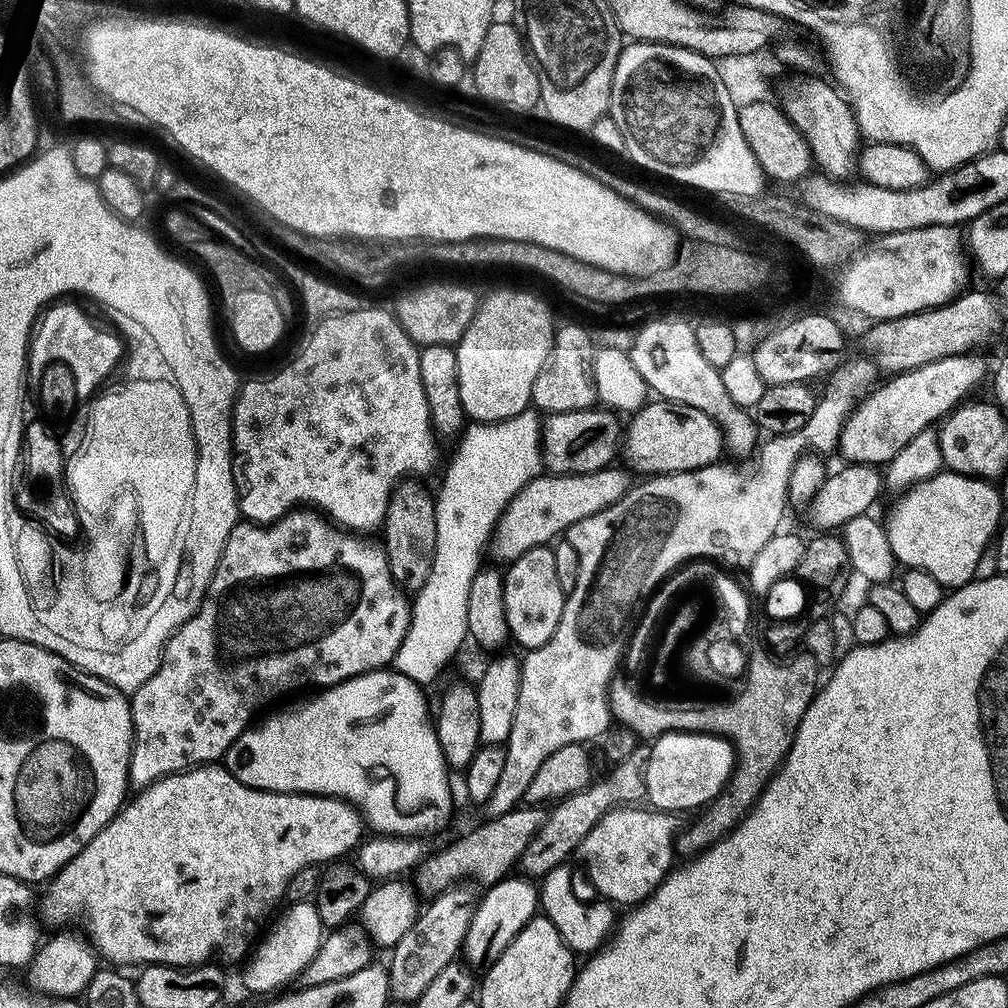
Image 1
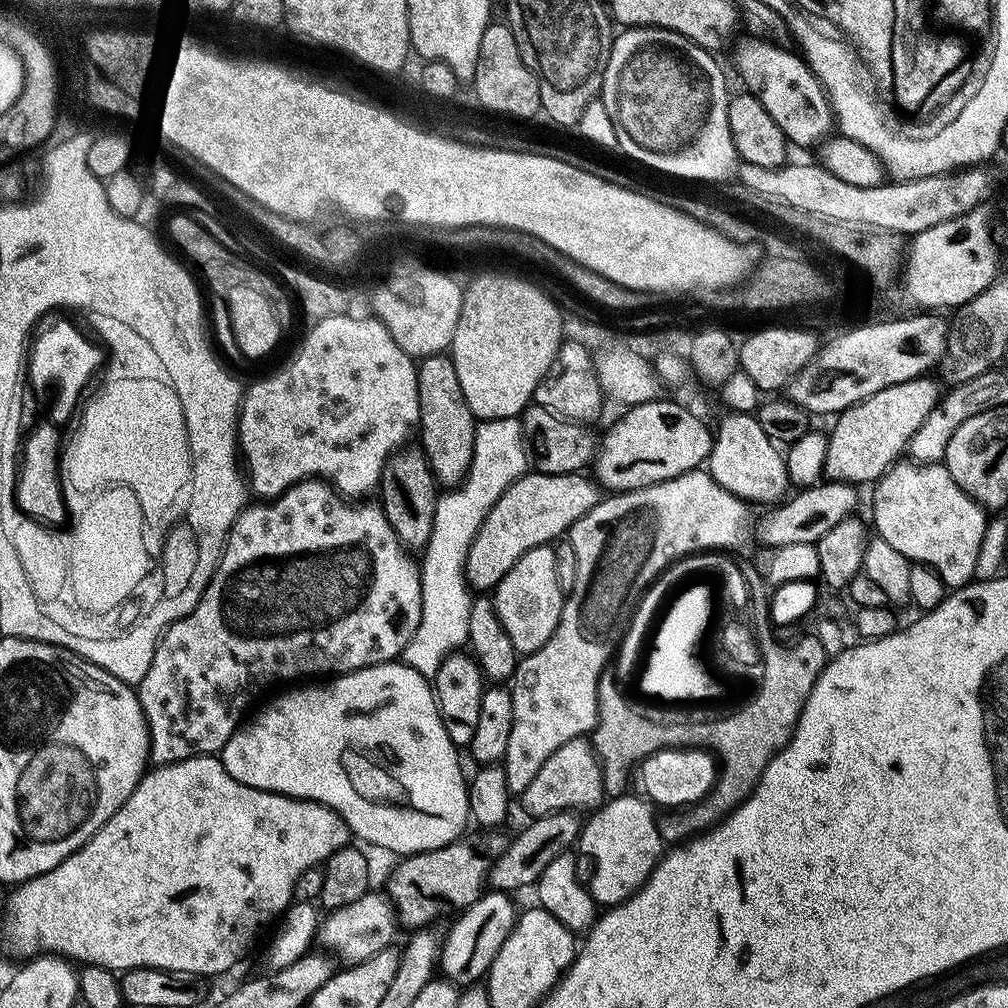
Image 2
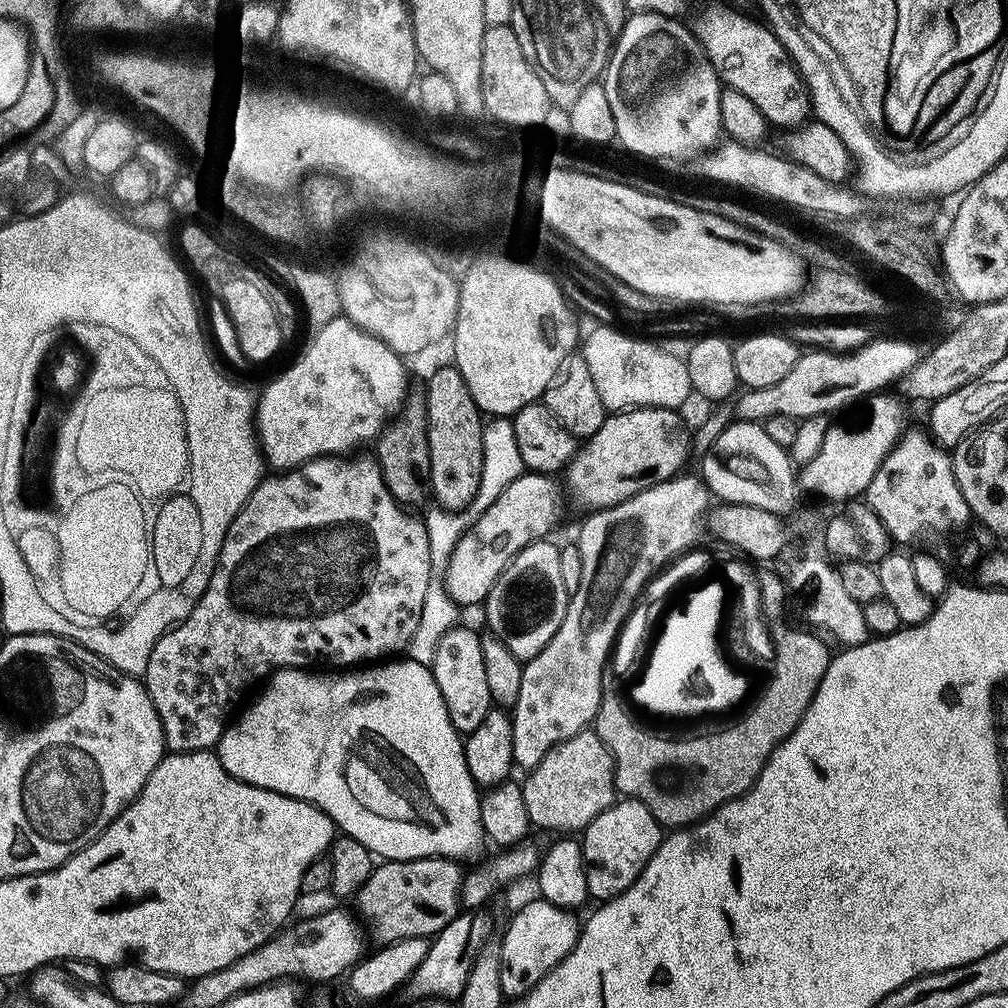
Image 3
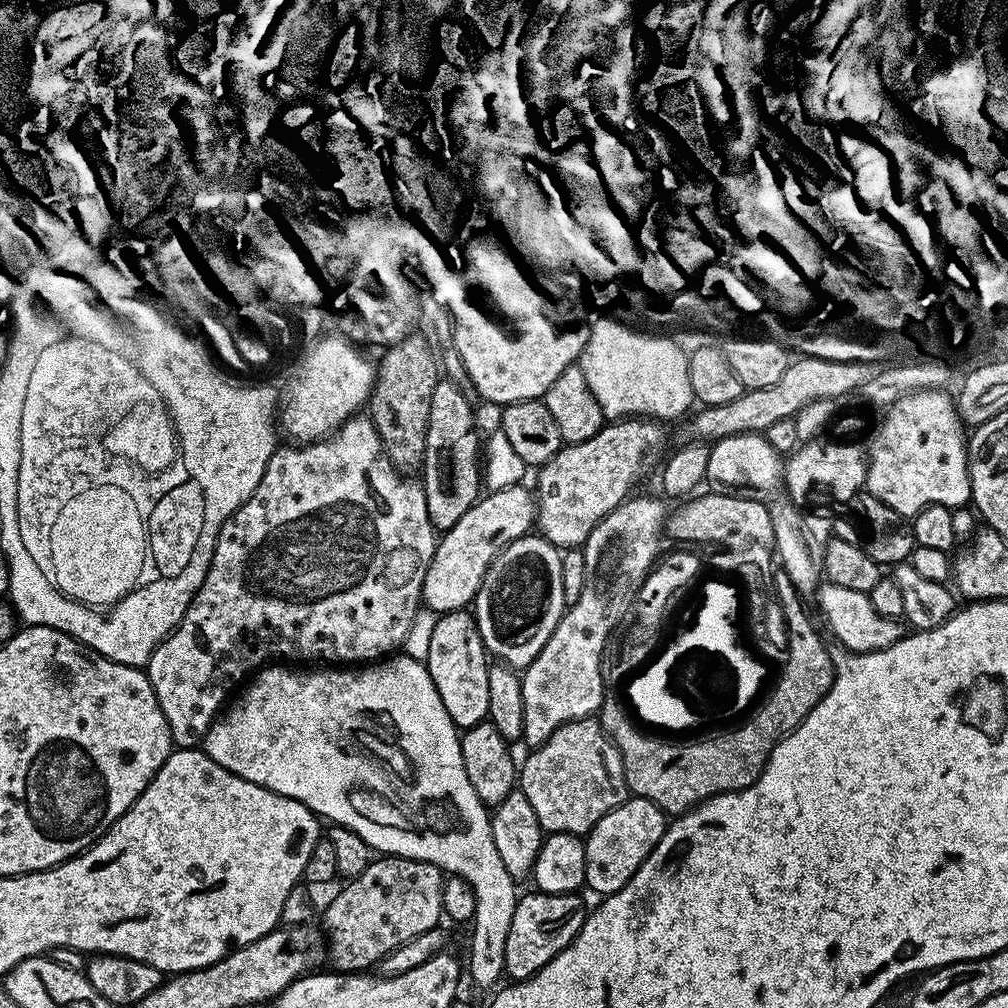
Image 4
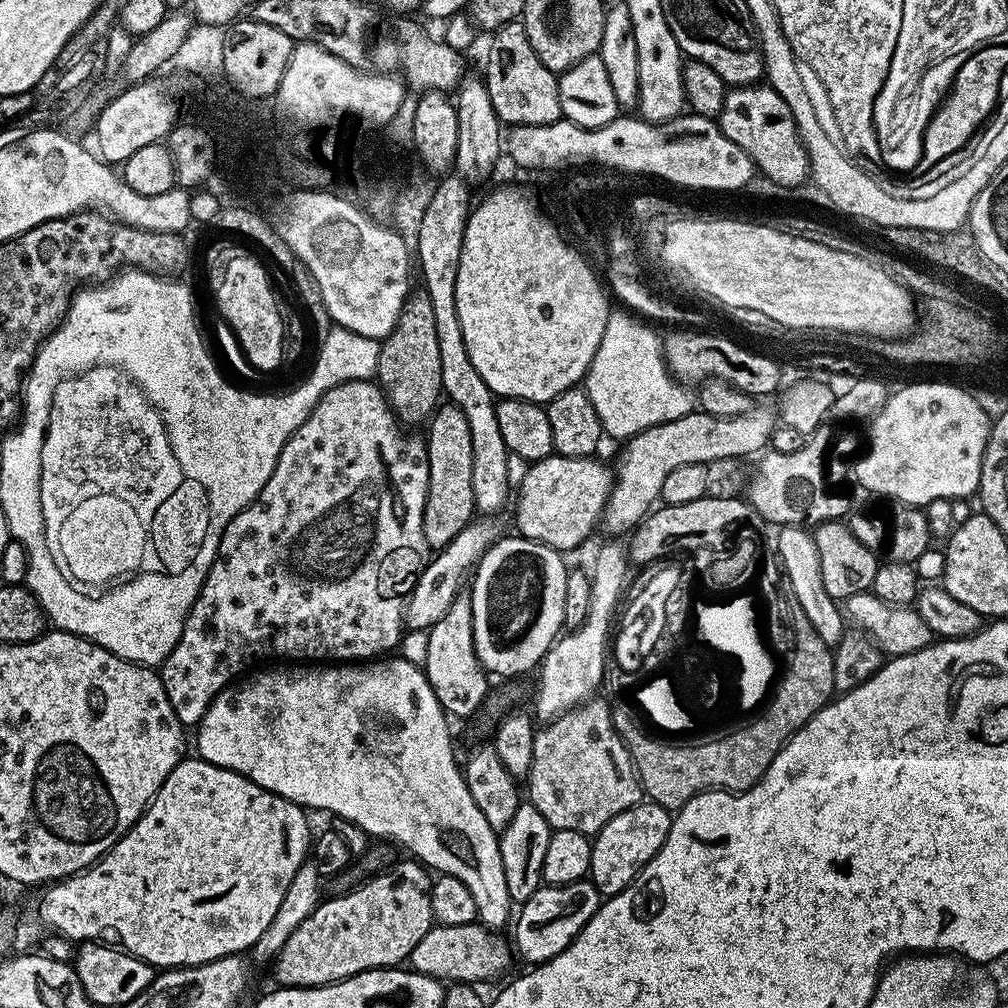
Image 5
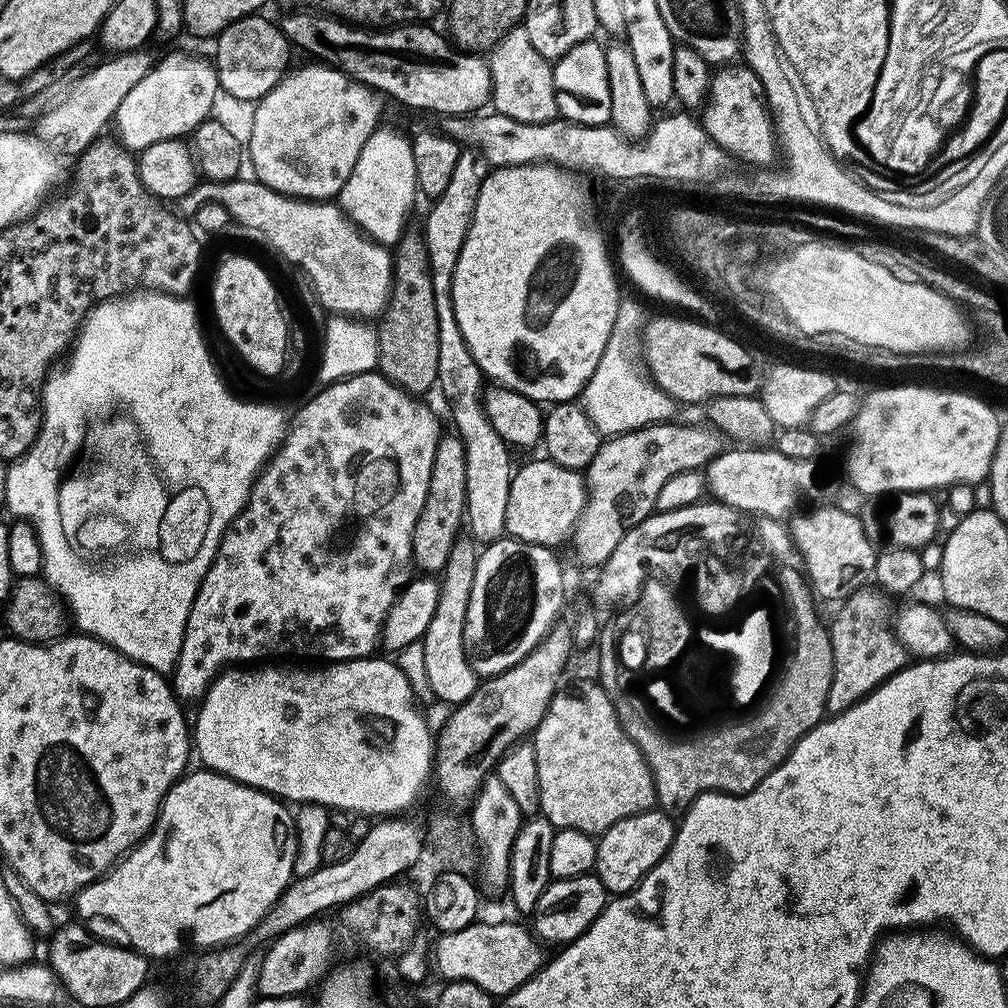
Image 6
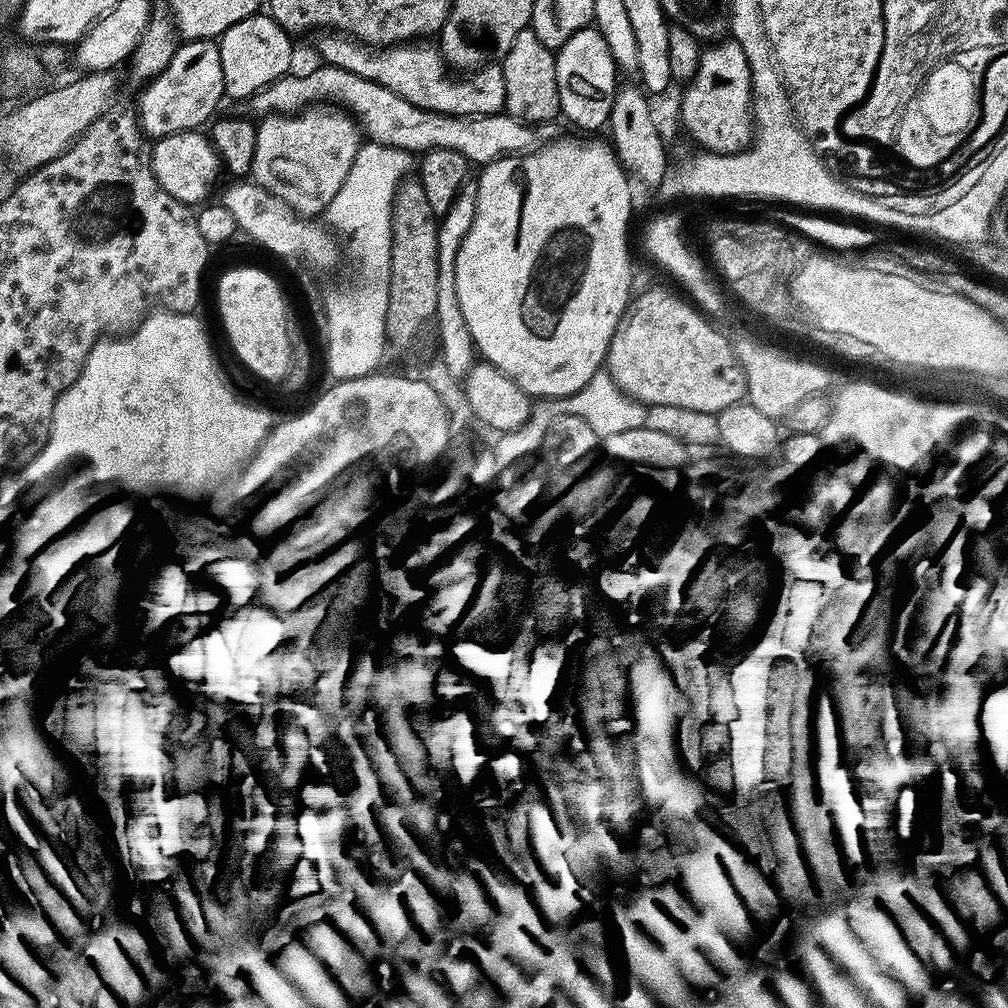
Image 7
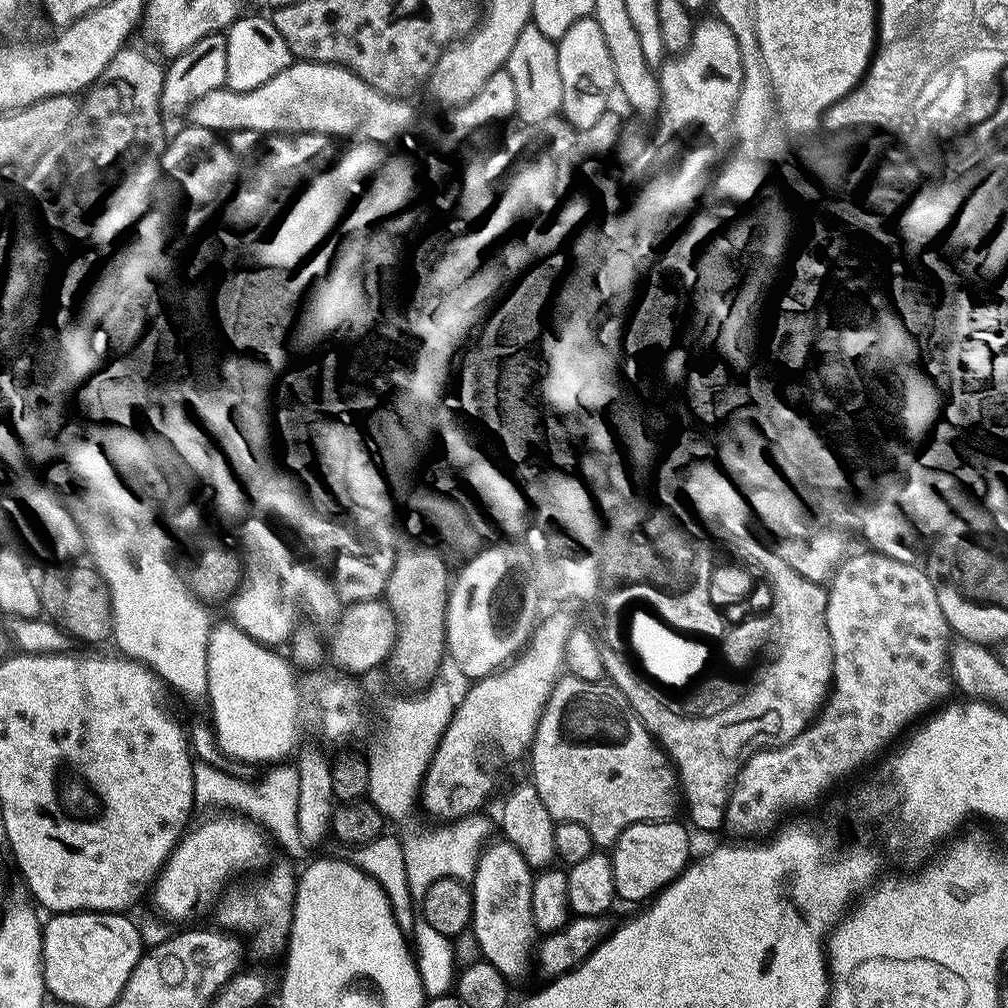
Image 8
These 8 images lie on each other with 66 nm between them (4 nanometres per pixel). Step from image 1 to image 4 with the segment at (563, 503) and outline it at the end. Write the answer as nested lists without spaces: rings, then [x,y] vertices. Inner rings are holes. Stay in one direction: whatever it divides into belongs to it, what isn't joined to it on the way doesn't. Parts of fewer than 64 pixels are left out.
[[[519,483],[481,495],[476,504],[470,506],[470,510],[466,510],[466,514],[462,514],[462,518],[458,518],[458,522],[454,522],[454,526],[450,526],[450,530],[439,537],[436,553],[426,570],[424,579],[422,604],[425,609],[435,614],[467,609],[475,601],[484,581],[484,575],[490,570],[491,564],[498,558],[500,552],[516,539],[522,539],[533,531],[536,523],[536,501],[533,493],[529,489],[527,492],[524,487],[523,483]]]

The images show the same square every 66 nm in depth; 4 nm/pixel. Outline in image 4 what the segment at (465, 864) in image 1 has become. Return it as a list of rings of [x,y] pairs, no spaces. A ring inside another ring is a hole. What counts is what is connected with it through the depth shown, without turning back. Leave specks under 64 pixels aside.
[[[381,855],[366,866],[364,876],[356,876],[347,881],[343,885],[345,888],[329,902],[328,909],[324,912],[322,928],[328,937],[326,956],[328,960],[332,959],[331,967],[337,972],[363,972],[371,969],[371,964],[372,967],[379,965],[391,952],[398,950],[398,946],[437,927],[445,915],[443,888],[446,876],[434,864],[401,856]]]

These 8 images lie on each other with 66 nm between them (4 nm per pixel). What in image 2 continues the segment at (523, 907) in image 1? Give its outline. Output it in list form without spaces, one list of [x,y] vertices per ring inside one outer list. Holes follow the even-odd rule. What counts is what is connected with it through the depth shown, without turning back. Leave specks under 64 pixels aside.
[[[488,890],[455,917],[457,920],[448,936],[446,932],[443,937],[438,961],[439,971],[453,984],[472,986],[487,977],[494,958],[498,958],[498,950],[502,950],[502,942],[506,942],[510,930],[516,924],[518,908],[512,905],[512,898],[509,893]]]

